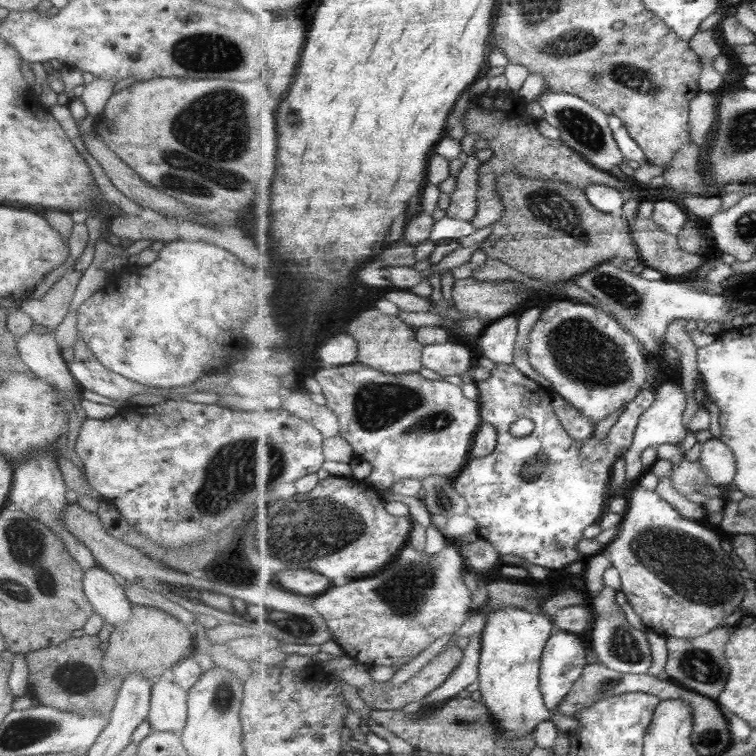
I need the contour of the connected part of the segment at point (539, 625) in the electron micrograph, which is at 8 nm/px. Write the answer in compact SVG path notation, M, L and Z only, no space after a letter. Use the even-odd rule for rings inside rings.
M503 606L489 611L486 616L477 681L481 701L488 706L494 721L500 726L504 741L514 741L515 738L525 736L525 733L535 730L538 724L547 720L552 721L557 731L565 735L580 727L580 722L572 716L550 711L544 701L540 685L542 656L554 633L554 622L543 613Z

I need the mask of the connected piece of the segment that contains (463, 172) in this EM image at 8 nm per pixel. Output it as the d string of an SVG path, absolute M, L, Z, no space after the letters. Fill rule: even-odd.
M467 136L461 142L463 146L471 146L472 151L463 160L463 166L456 175L457 189L451 195L451 206L446 210L446 216L449 218L471 221L477 216L478 208L480 207L480 203L477 202L479 168L481 168L481 163L483 162L471 155L472 152L475 152L473 144L475 144L476 140L475 136Z

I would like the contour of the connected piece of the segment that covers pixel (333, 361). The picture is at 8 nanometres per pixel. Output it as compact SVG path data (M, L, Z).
M341 333L329 338L318 352L325 366L338 367L358 362L360 344L348 333Z

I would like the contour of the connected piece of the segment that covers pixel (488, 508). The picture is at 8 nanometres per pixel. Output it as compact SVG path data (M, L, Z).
M495 363L496 367L491 370L490 377L482 381L476 381L475 384L479 390L479 410L481 411L482 420L488 422L495 427L499 436L499 443L495 452L485 458L470 459L464 469L455 476L453 480L454 487L457 492L469 503L469 510L467 514L475 518L477 522L476 532L479 534L480 539L491 542L493 546L497 546L497 552L501 556L512 555L518 558L525 559L528 563L543 567L546 570L559 570L567 568L570 564L577 561L582 561L583 554L577 550L577 546L581 545L581 540L585 539L585 528L589 526L598 525L598 522L603 515L607 513L607 494L609 494L609 482L612 479L614 472L615 462L620 457L620 452L625 453L628 448L632 447L634 438L636 438L636 430L641 420L641 415L647 412L656 403L656 393L653 387L645 387L637 395L635 400L632 400L624 410L624 413L619 417L613 428L606 434L604 439L596 437L588 438L584 441L575 440L561 424L560 418L557 416L556 410L553 408L554 393L543 387L536 380L525 376L515 364Z

